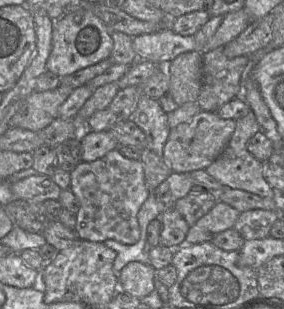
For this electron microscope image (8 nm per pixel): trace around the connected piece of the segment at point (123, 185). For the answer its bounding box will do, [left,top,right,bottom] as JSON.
[70,149,150,244]

